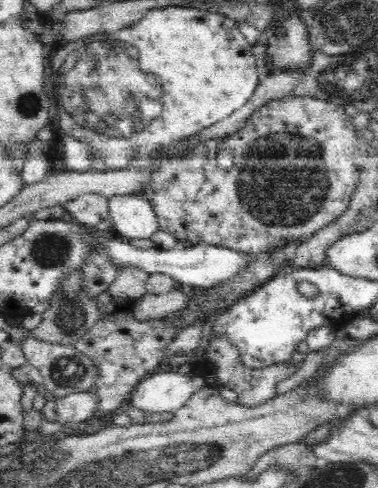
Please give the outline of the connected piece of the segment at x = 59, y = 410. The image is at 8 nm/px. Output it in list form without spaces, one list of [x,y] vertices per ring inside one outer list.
[[[94,391],[71,394],[56,401],[56,418],[60,425],[75,427],[77,423],[90,422],[98,407]]]

